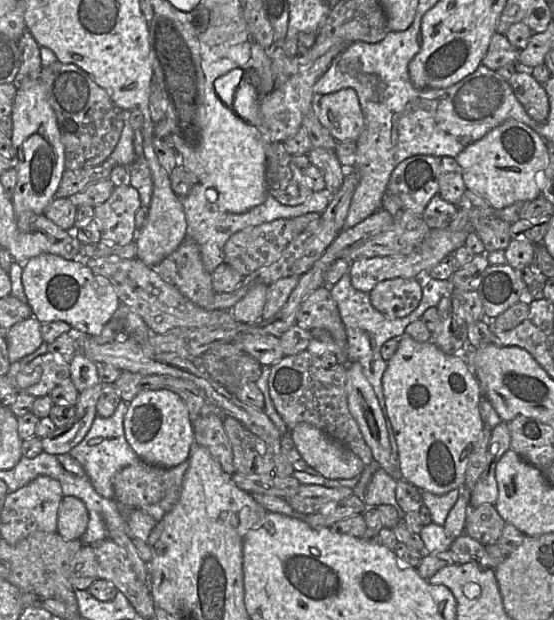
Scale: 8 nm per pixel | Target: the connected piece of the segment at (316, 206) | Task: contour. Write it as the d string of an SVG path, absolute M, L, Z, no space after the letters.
M197 183L191 187L189 193L186 196L180 198L180 202L183 206L183 211L185 214L185 220L186 220L186 224L187 224L186 235L189 236L190 238L192 238L197 243L200 253L201 253L203 265L204 265L205 269L209 273L212 274L213 271L219 265L221 265L222 263L225 262L224 246L225 246L226 242L228 241L228 239L236 232L244 230L247 227L259 226L263 223L268 223L268 222L274 221L276 219L294 218L294 217L298 217L298 216L301 216L304 214L307 214L307 213L321 214L326 209L328 204L330 203L333 194L334 193L331 193L330 191L328 191L325 188L320 192L313 192L306 199L305 202L303 202L302 204L296 205L296 206L283 205L276 198L274 198L272 195L268 194L266 200L259 206L256 206L244 213L236 214L236 213L230 213L230 212L221 210L219 208L218 203L215 201L217 199L217 192L213 191L213 189L208 189L206 191L206 188L204 186Z

